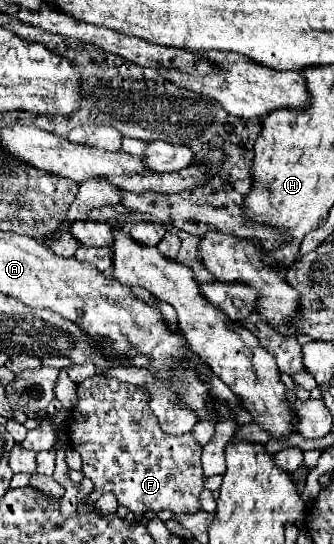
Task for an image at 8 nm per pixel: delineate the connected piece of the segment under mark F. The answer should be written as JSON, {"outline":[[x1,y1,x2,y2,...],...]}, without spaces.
{"outline":[[92,376,78,384,76,394,78,404,68,418,68,440,82,456,82,474,94,482,92,492,86,496,88,504,112,492,118,504,134,514,148,510,194,514,200,510,198,498,206,476,200,466,202,446,194,442,192,434,164,434,148,406,150,396,132,384]]}

